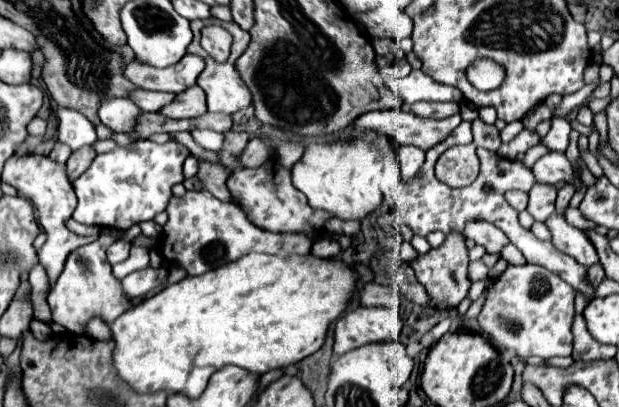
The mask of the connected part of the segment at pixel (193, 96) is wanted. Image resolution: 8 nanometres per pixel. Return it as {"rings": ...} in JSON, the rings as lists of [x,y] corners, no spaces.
{"rings":[[[191,86],[185,92],[177,94],[171,104],[159,110],[159,114],[167,118],[195,118],[207,112],[205,92],[199,86]]]}

